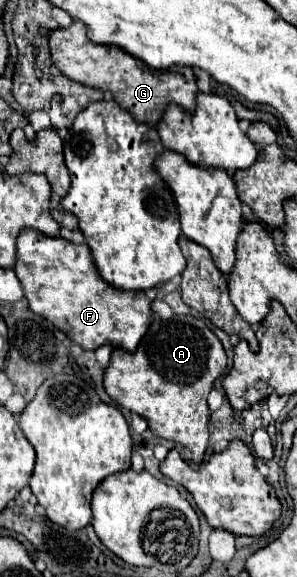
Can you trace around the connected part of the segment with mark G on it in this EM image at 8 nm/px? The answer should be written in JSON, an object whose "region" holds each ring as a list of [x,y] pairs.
{"region":[[[74,21],[70,27],[50,31],[50,55],[52,65],[62,71],[62,75],[76,83],[84,83],[86,87],[110,91],[114,101],[130,111],[130,115],[134,115],[134,119],[140,123],[158,123],[164,115],[164,109],[172,101],[182,105],[186,111],[196,107],[198,87],[190,69],[156,71],[140,59],[126,55],[126,51],[120,51],[120,47],[108,47],[90,41],[86,37],[86,27],[80,21]]]}

